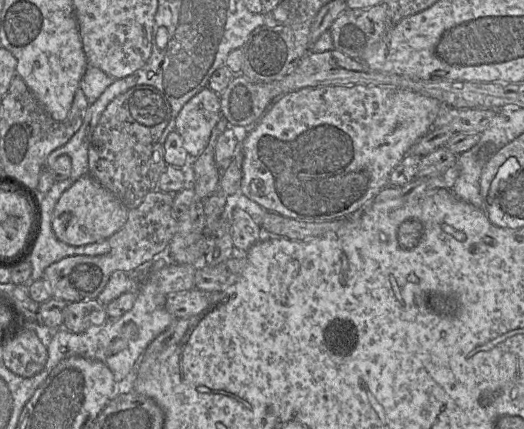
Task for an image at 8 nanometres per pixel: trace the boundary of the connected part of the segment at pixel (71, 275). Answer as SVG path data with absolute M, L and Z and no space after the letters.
M151 189L138 207L128 211L123 227L108 238L109 253L100 256L68 256L49 265L41 279L47 284L52 298L67 303L96 299L115 271L131 272L165 255L178 225L178 221L172 217L174 194Z

